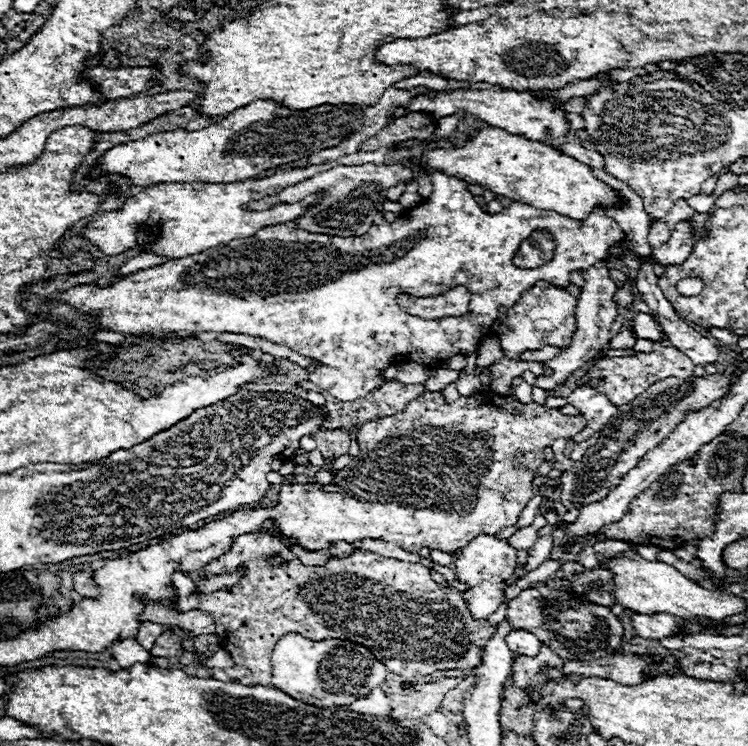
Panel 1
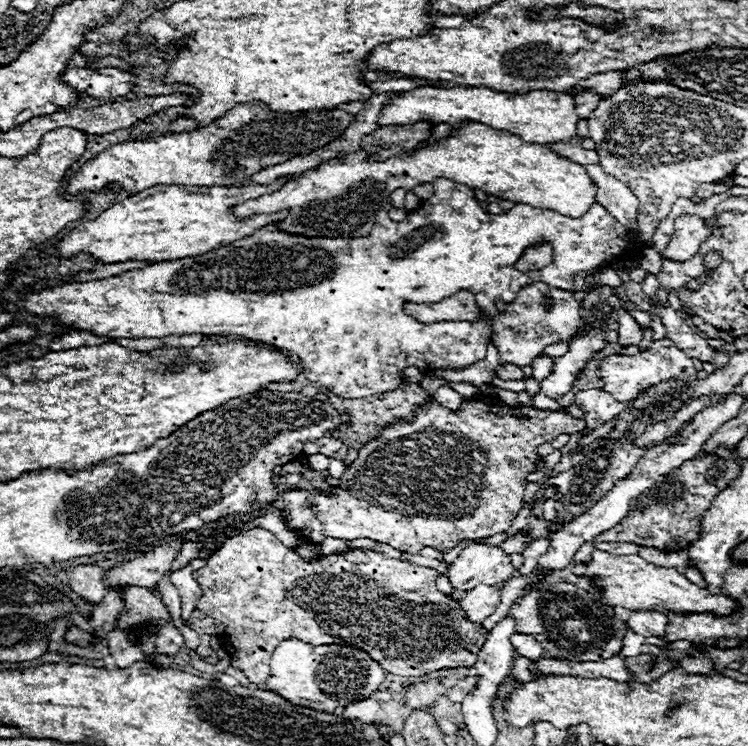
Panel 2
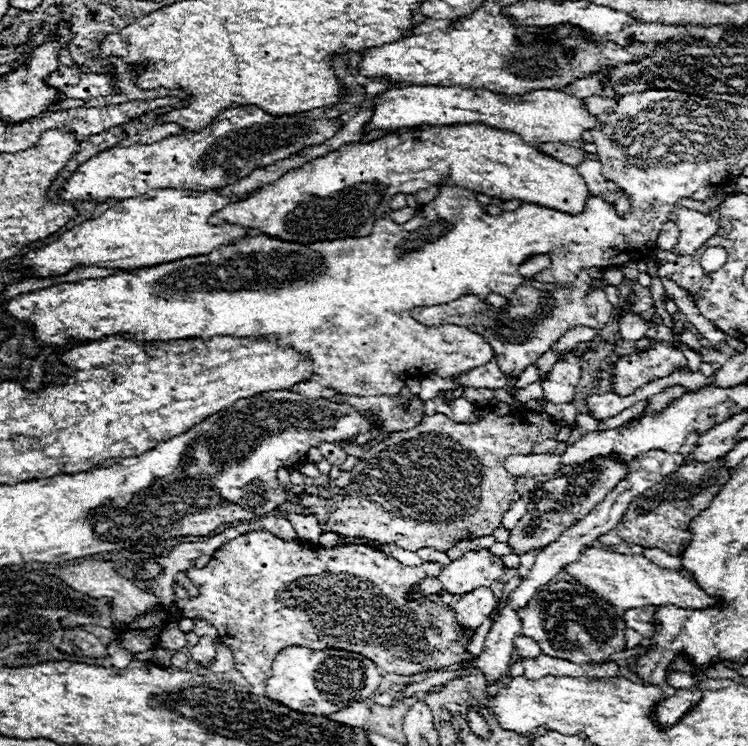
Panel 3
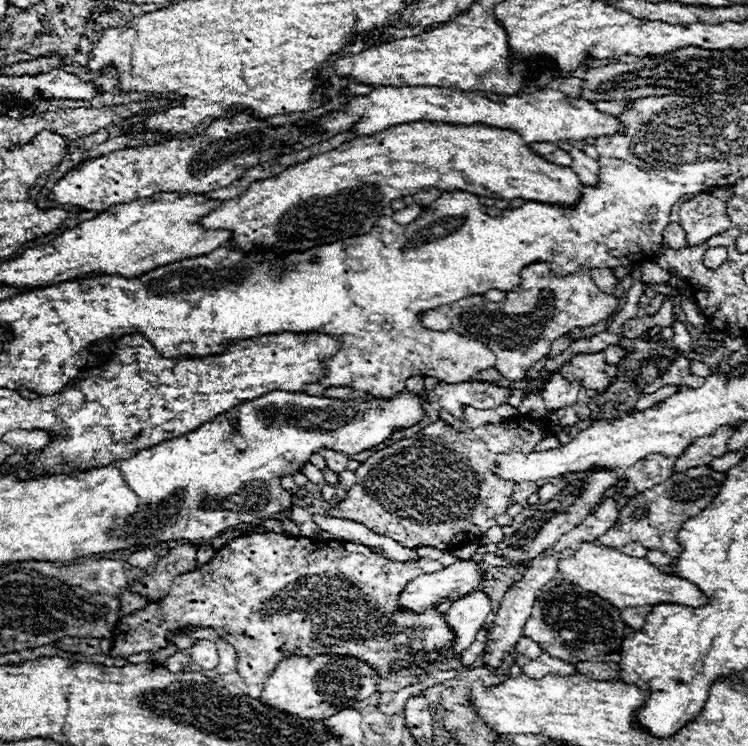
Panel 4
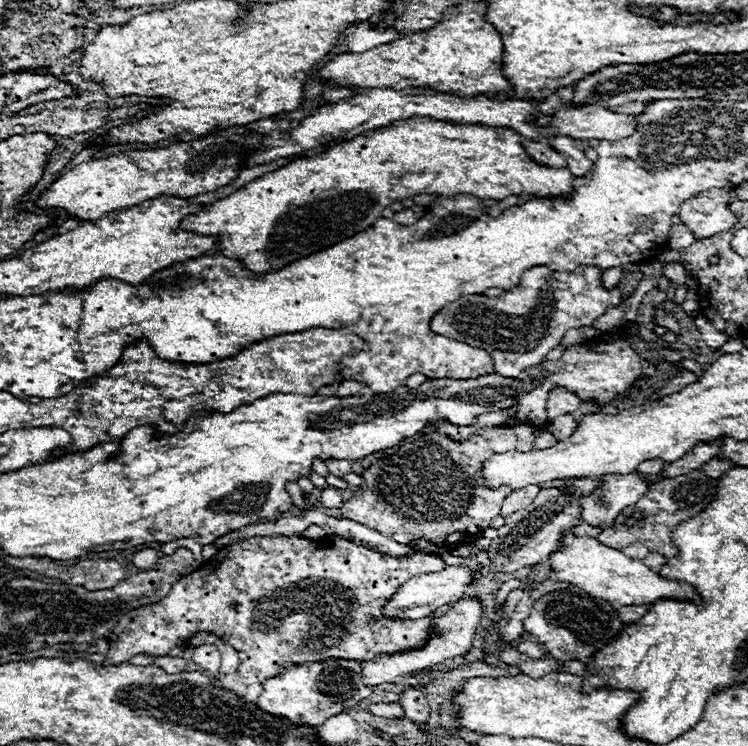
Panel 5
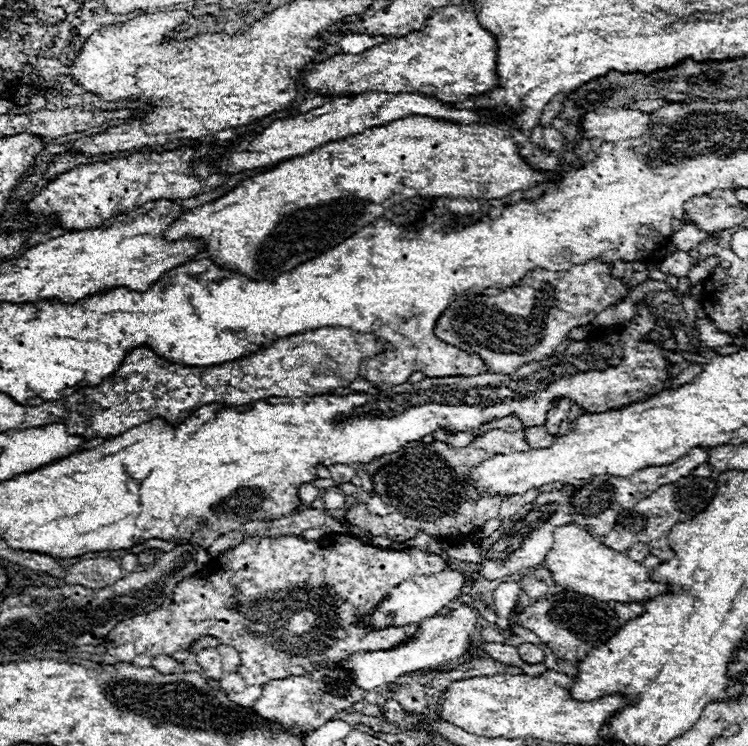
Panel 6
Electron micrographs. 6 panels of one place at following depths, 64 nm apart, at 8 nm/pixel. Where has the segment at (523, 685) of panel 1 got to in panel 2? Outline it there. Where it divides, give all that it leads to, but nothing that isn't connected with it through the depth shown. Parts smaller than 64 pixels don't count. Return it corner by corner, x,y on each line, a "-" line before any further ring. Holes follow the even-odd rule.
518,656
518,658
514,660
512,678
514,678
516,682
530,682
530,680
538,680
538,676
530,672
530,664
532,664
532,660
528,660
528,658
524,658
524,656

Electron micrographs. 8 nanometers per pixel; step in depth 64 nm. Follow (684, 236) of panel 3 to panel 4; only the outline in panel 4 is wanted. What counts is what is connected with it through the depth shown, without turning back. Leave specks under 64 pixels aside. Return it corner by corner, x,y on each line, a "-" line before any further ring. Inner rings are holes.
716,187
680,206
680,226
686,232
688,246
698,246
710,236
728,230
732,222
726,216
726,202
731,196
729,188

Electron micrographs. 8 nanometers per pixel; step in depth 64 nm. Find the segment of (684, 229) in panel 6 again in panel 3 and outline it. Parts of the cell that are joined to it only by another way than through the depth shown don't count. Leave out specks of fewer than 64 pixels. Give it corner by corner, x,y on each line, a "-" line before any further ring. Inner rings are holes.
668,220
668,222
664,224
664,228
662,228
662,232
658,234
656,248
658,248
658,250
670,250
670,248
676,244
678,236
680,236
680,230
676,228
676,224
674,224
672,220

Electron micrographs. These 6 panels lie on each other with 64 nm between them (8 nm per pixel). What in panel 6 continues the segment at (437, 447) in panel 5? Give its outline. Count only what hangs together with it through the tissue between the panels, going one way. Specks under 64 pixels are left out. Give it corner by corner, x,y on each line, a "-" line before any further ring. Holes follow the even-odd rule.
488,430
482,436
476,436
468,446
454,448
446,442
430,440
430,442
414,442
402,454
402,458
380,466
378,472
372,476
372,490
388,508
386,516
370,514
370,510
356,502
352,504
344,518
362,530
396,540
414,538
420,530
430,534
432,538
442,538
450,542
462,542
472,530
484,526
486,520
498,518
498,510
502,504
500,494
496,496
482,496
470,482
468,474
480,462
492,458
494,454
510,454
510,452
526,452
530,450
526,442
524,430
504,432
504,430
-
444,502
444,508
440,508
-
440,510
440,512
438,512

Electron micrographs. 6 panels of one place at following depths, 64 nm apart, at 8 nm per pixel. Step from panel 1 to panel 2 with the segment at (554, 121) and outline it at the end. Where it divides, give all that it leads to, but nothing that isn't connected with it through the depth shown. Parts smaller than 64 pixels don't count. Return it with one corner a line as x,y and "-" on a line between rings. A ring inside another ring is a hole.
414,88
410,92
400,92
392,104
384,106
378,124
388,126
392,122
416,122
416,118
428,118
432,124
448,122
456,124
460,120
472,120
486,124
496,130
506,130
520,136
526,142
552,144
566,142
576,136
576,122
580,120
574,114
574,98
564,92
550,90
532,90
526,94
496,92
490,88

